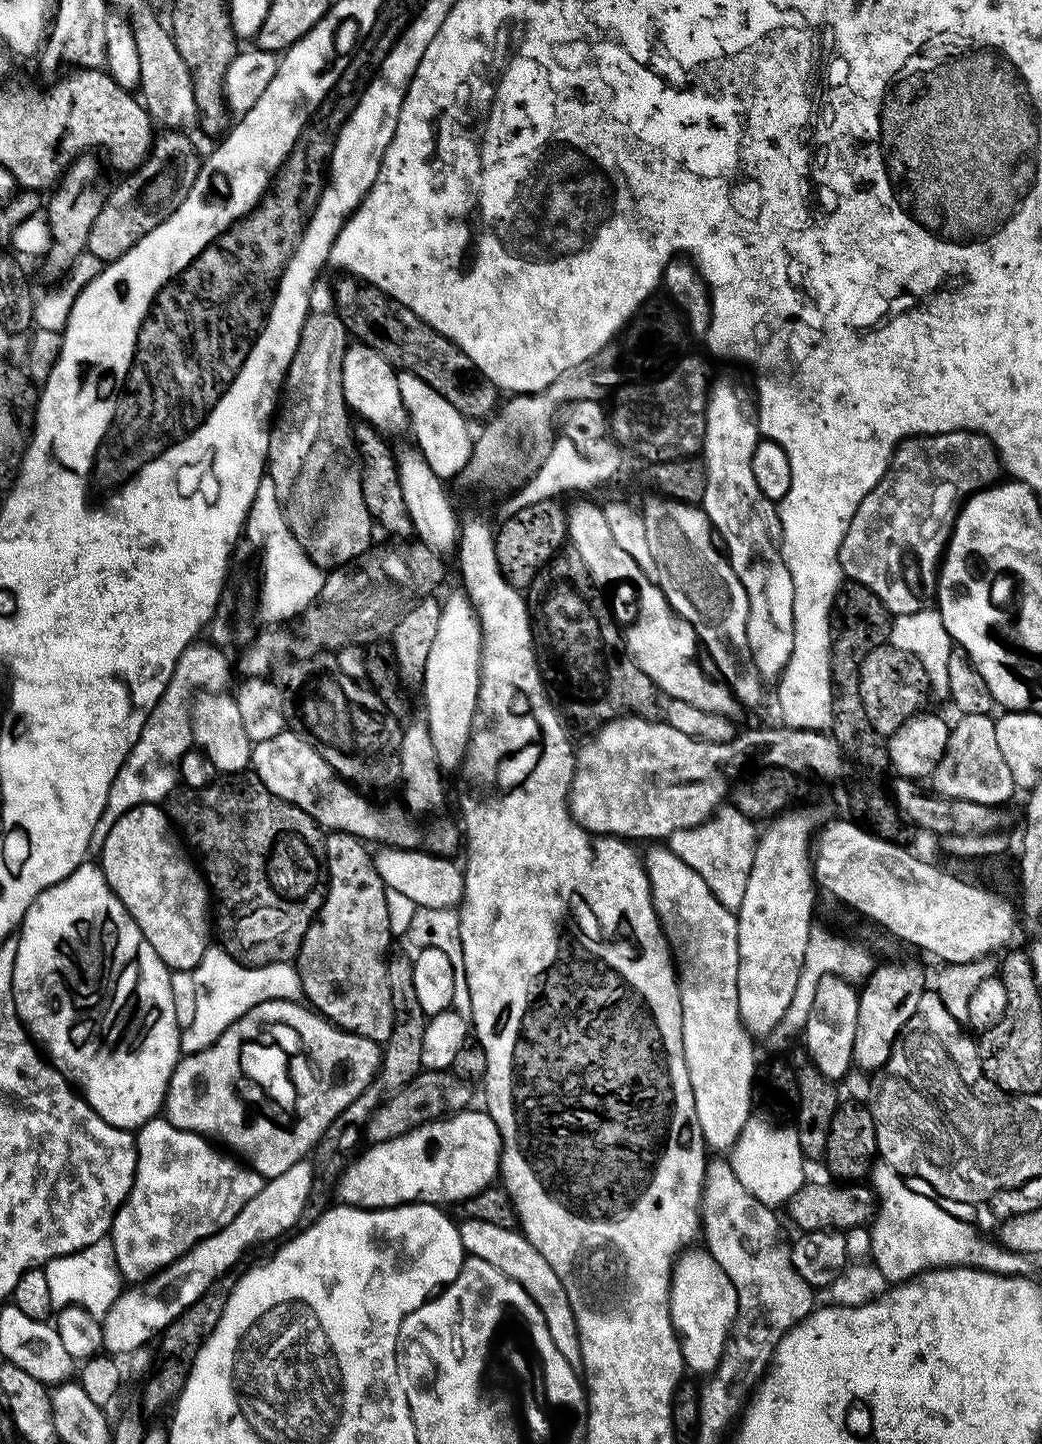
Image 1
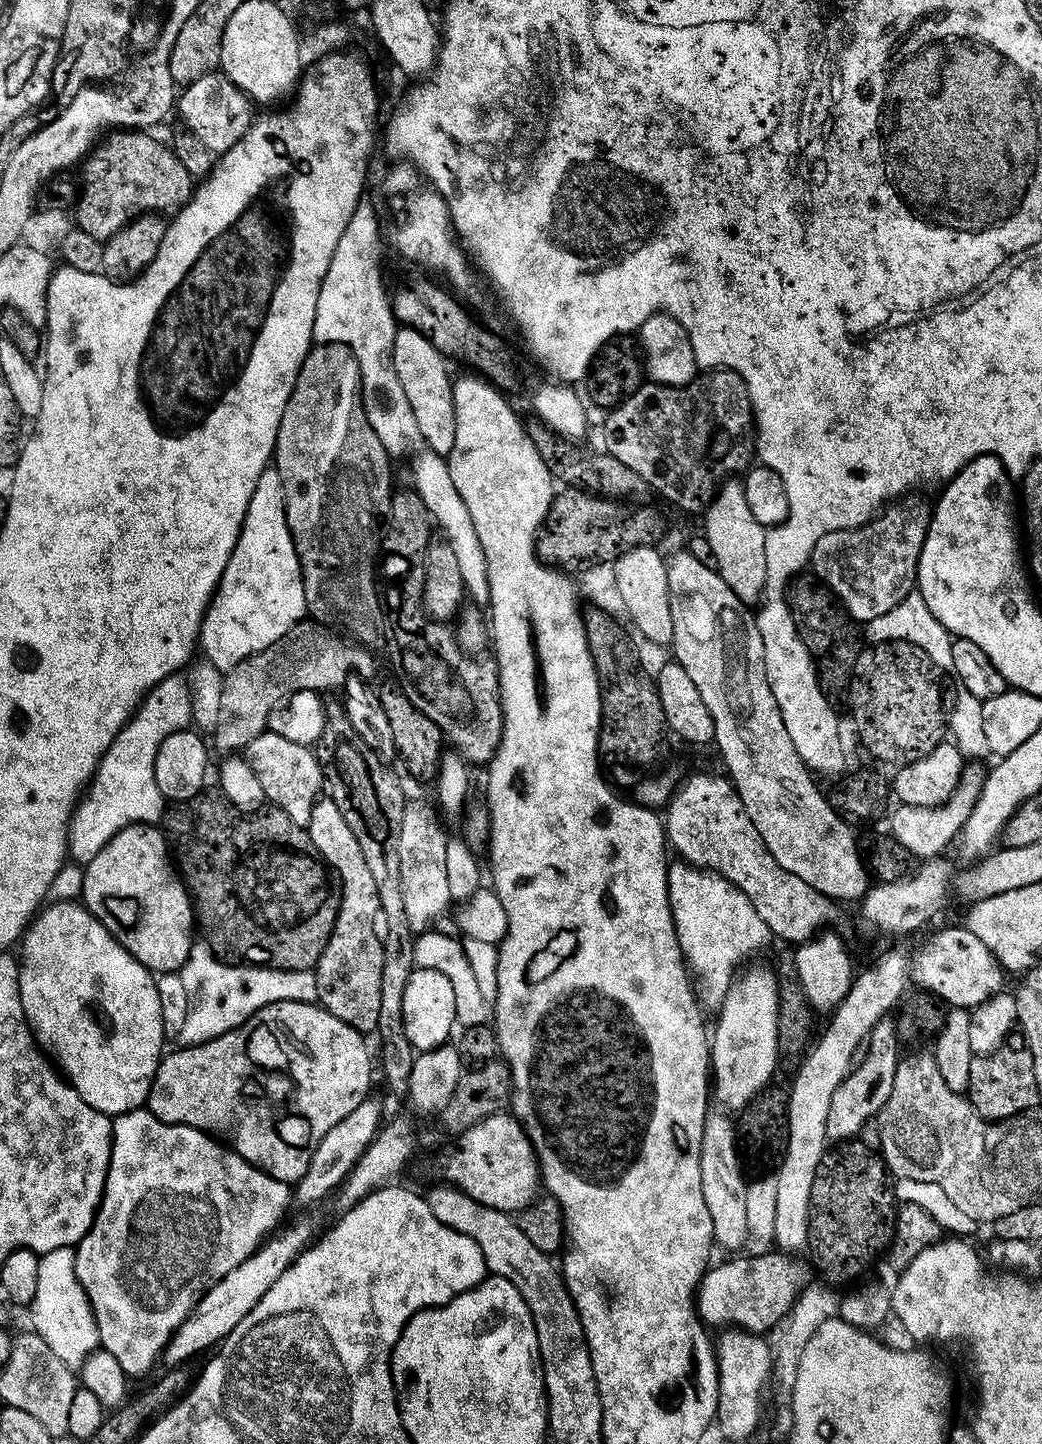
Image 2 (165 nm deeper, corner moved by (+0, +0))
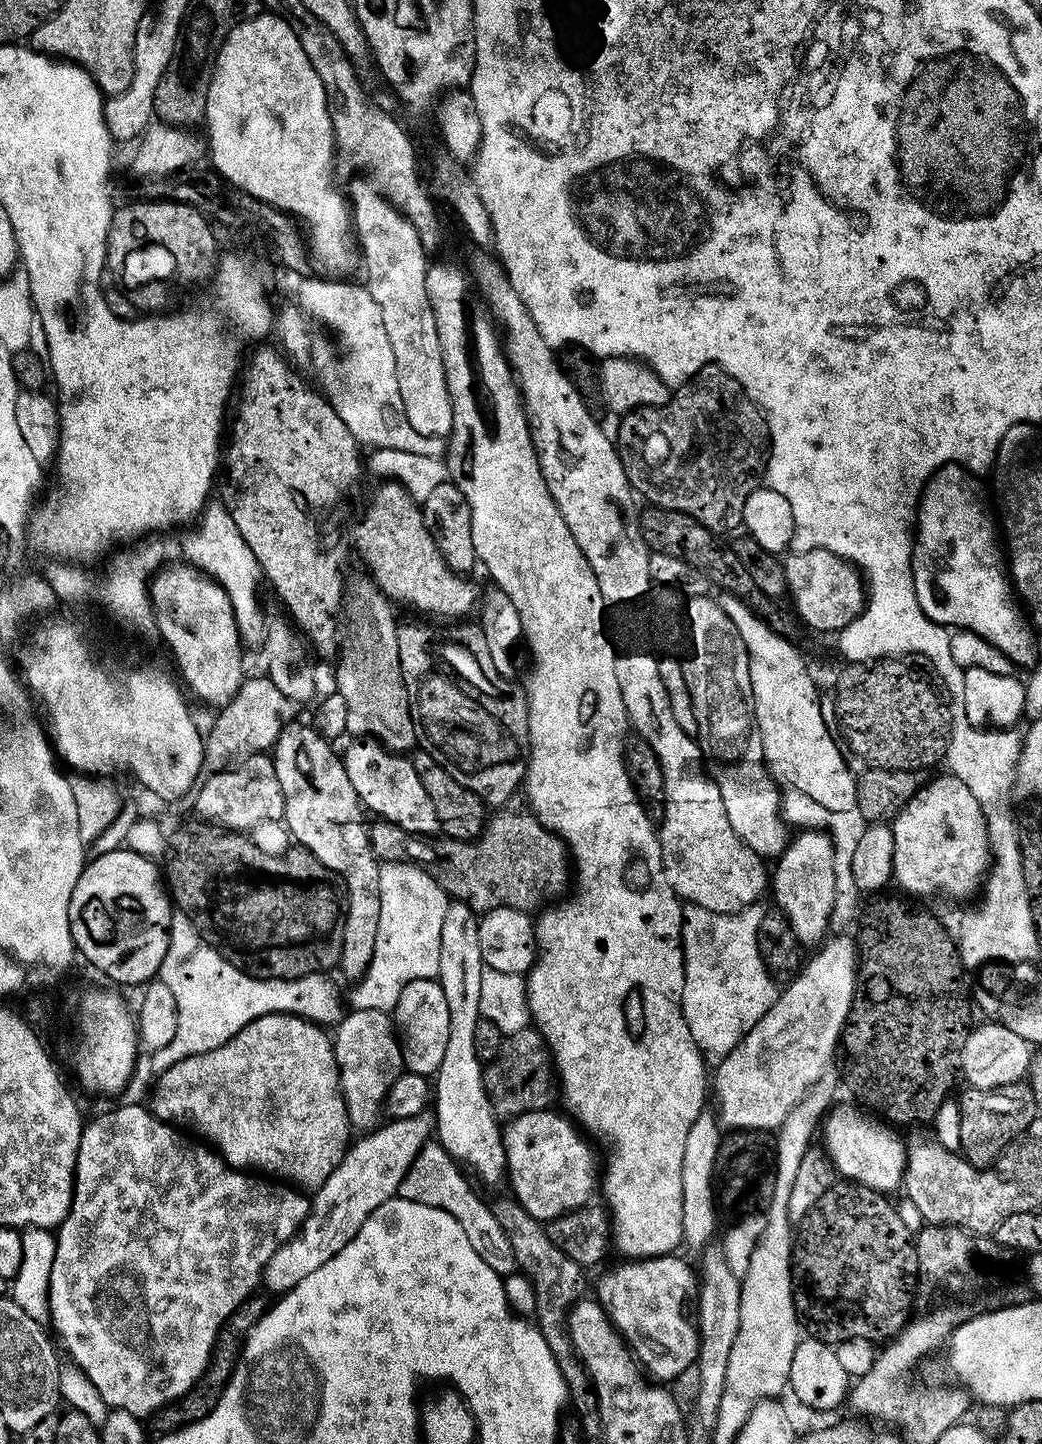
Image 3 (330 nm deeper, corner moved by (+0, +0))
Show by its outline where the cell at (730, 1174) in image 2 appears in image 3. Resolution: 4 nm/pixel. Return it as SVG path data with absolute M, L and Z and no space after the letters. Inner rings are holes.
M708 1250L703 1253L704 1256L704 1285L699 1285L698 1296L700 1292L700 1320L698 1319L698 1331L700 1333L700 1354L696 1358L694 1365L695 1371L700 1371L700 1385L696 1388L696 1412L700 1415L700 1420L706 1426L711 1425L715 1421L716 1415L718 1414L718 1402L722 1402L722 1386L726 1386L726 1366L730 1366L730 1346L734 1346L734 1338L738 1334L738 1322L740 1321L740 1280L738 1279L737 1273L730 1270L730 1266L726 1262L723 1251Z

